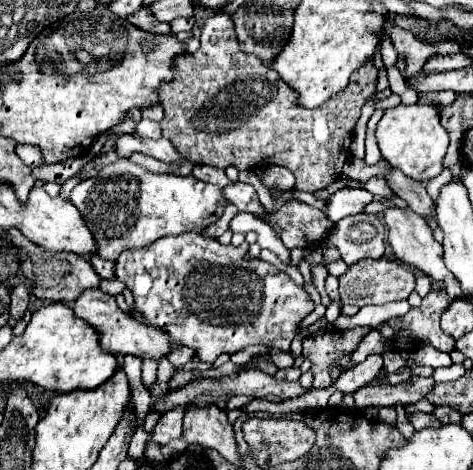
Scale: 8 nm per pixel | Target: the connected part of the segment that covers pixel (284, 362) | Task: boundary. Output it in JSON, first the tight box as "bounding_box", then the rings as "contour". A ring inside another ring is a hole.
{"bounding_box":[267,348,294,368],"contour":[[[267,348],[267,350],[269,351],[271,360],[278,368],[288,368],[294,364],[294,358],[291,354],[291,350],[286,352],[275,348]]]}

